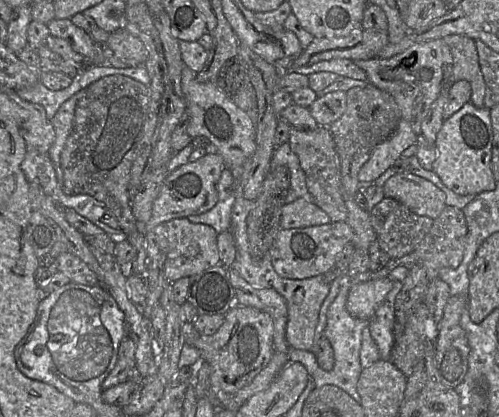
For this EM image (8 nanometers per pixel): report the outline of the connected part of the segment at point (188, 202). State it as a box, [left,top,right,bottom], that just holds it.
[138,153,224,235]

